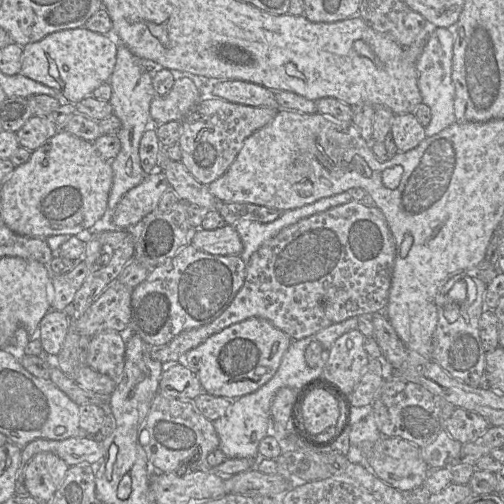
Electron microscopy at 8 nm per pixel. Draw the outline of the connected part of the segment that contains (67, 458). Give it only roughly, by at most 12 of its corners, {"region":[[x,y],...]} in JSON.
{"region":[[91,437],[36,439],[21,448],[17,486],[31,458],[51,452],[69,467],[96,464],[101,442]]}

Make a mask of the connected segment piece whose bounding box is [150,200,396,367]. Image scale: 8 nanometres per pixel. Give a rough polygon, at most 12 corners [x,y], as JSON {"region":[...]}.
{"region":[[358,201],[283,228],[230,305],[150,356],[165,367],[228,326],[291,340],[384,312],[396,247]]}

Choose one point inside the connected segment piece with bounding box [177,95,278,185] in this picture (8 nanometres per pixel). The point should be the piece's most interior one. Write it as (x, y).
(213, 132)

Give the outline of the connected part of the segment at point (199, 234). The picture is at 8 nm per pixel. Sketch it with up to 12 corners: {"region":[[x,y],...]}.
{"region":[[234,225],[193,231],[190,244],[212,255],[240,255]]}

